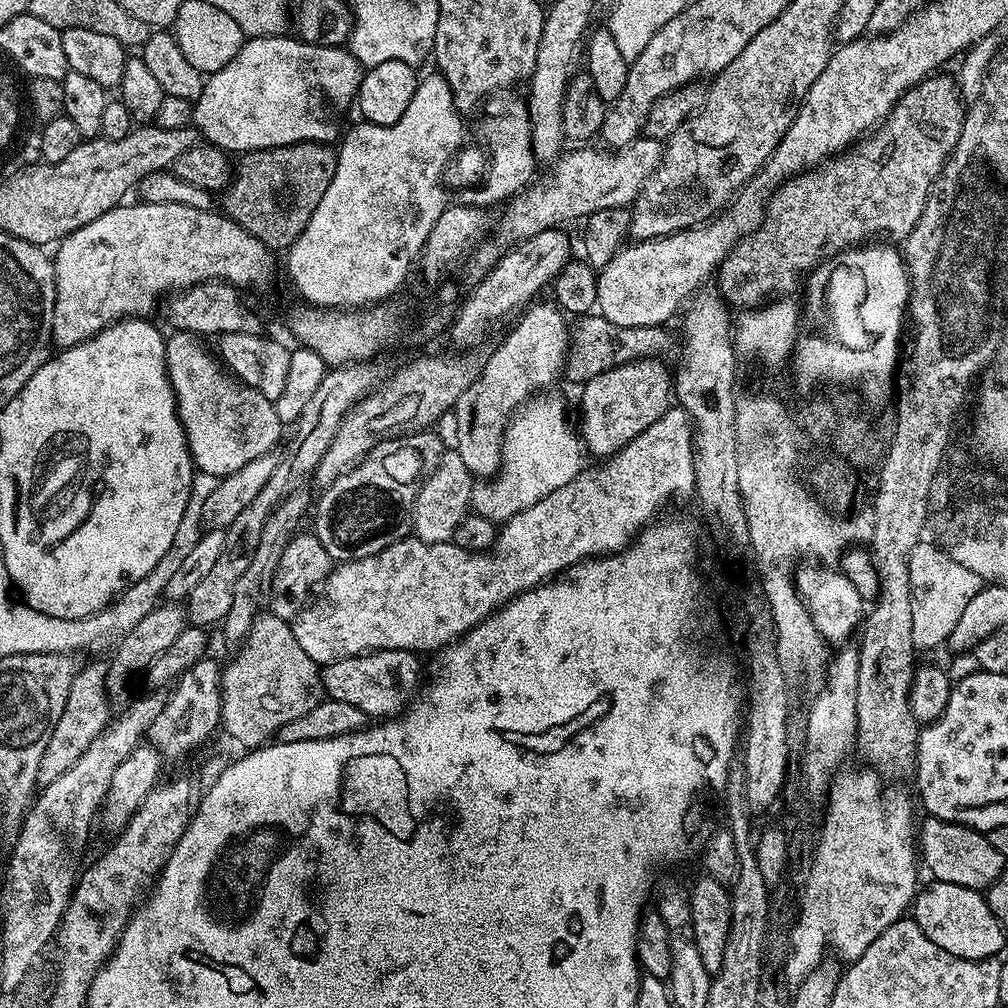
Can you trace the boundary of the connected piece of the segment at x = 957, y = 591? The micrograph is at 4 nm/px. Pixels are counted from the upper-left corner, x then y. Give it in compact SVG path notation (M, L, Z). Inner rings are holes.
M950 558L944 560L920 560L908 569L912 579L912 597L910 598L910 618L912 619L912 645L917 650L936 648L947 641L954 630L962 610L970 603L970 598L978 594L982 582L974 570L966 570Z

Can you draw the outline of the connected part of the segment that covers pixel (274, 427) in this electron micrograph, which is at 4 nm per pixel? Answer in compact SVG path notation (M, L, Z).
M176 330L171 334L164 342L166 370L193 465L223 478L242 470L246 462L269 455L282 431L275 403L232 375L213 353L213 357L208 353L207 343L196 333Z

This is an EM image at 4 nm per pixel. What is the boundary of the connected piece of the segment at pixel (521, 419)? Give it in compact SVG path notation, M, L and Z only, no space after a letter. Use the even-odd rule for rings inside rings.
M554 393L532 397L513 413L504 431L500 471L491 480L479 483L472 489L470 506L475 515L501 524L559 487L566 486L583 469L584 450L579 435L570 430L564 404Z

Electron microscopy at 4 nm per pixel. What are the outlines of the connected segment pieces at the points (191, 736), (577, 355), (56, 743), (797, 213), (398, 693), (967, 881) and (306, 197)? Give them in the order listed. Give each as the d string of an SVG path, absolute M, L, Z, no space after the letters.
M211 658L194 662L175 681L174 687L167 693L168 701L162 706L158 718L148 727L146 736L153 748L160 751L161 757L180 760L191 754L195 748L204 744L204 739L216 730L220 722L220 673L221 665Z
M599 314L579 317L580 329L573 331L568 346L566 376L583 386L587 380L611 368L629 364L632 360L664 358L672 348L672 336L667 327L647 328L646 326L618 326Z
M96 660L93 664L81 667L77 671L74 682L70 686L70 694L66 694L66 706L62 706L62 718L58 718L58 726L54 726L54 734L46 742L46 750L42 750L42 762L38 762L37 785L43 786L54 782L54 778L66 774L82 754L86 754L86 746L102 734L102 730L113 719L113 705L108 695L108 664Z
M931 75L909 88L890 115L878 125L878 130L867 133L831 160L825 160L799 176L791 176L773 192L764 208L760 225L752 232L741 235L715 273L714 284L720 287L717 289L725 304L743 310L758 308L777 298L791 297L801 291L808 273L831 256L877 238L903 242L908 237L918 218L922 218L926 198L932 193L964 125L966 104L961 97L959 83L953 77L951 80L948 76L938 75Z
M382 648L379 652L366 652L362 656L342 658L332 664L323 665L322 675L327 699L356 706L368 718L395 718L421 691L420 660L421 657L415 652Z
M928 816L918 824L918 856L928 867L933 881L950 882L954 886L966 886L977 890L986 890L1002 874L1006 866L1006 858L990 846L987 835L968 828L964 824L951 824L939 820L936 816Z
M311 142L243 153L222 196L223 215L258 238L269 250L287 250L304 233L314 210L318 210L322 194L326 194L326 186L334 178L337 155L332 144Z

